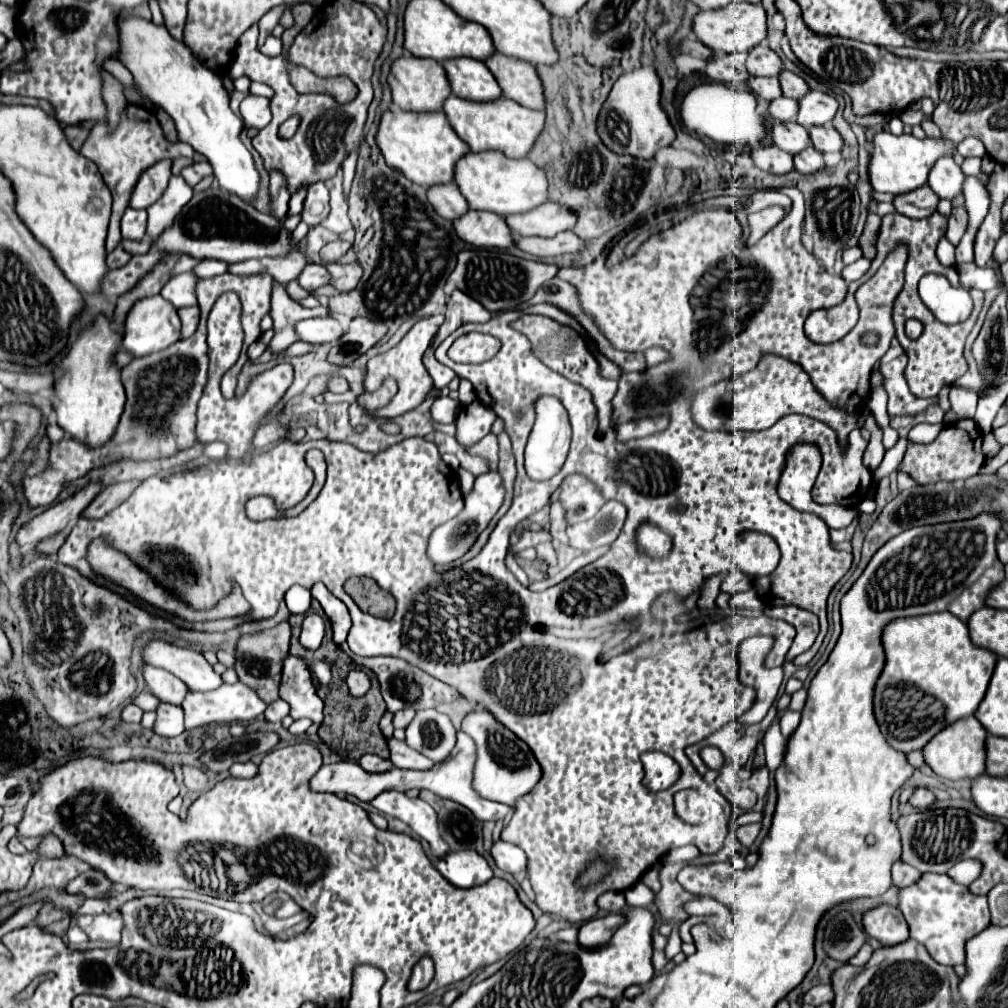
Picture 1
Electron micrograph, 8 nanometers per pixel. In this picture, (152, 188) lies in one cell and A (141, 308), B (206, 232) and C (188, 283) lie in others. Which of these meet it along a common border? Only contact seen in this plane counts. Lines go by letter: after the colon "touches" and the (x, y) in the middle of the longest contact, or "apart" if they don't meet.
A: apart
B: apart
C: apart

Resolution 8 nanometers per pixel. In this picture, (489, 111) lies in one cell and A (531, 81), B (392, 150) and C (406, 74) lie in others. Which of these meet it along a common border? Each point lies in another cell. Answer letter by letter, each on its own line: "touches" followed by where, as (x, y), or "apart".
A: touches (522, 105)
B: touches (453, 128)
C: touches (445, 101)

